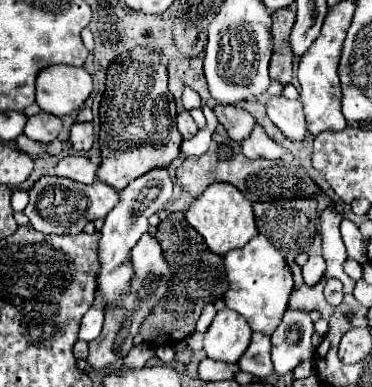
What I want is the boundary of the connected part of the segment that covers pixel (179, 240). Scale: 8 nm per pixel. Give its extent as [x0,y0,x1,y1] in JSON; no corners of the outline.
[139,212,229,346]

